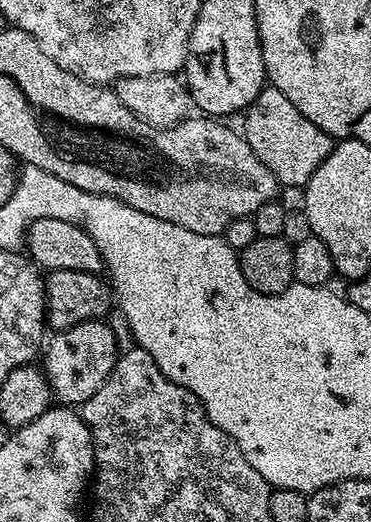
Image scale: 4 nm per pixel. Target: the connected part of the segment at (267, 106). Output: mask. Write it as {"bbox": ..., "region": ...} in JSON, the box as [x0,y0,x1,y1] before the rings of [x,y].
{"bbox":[240,87,332,186],"region":[[[263,87],[260,95],[256,95],[256,99],[245,109],[242,119],[240,132],[248,147],[252,147],[252,151],[256,151],[256,159],[260,159],[260,163],[264,163],[264,167],[276,175],[279,186],[306,186],[316,167],[328,159],[332,138],[316,127],[312,119],[304,119],[304,115],[296,111],[292,99],[285,97],[279,89]]]}

